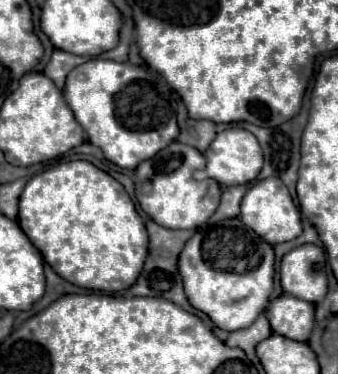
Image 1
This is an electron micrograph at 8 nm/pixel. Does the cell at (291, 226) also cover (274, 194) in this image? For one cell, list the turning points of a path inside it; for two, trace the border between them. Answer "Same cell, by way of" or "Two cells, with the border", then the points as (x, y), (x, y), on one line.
Same cell, by way of (278, 213)

